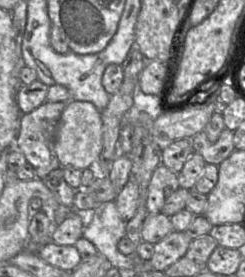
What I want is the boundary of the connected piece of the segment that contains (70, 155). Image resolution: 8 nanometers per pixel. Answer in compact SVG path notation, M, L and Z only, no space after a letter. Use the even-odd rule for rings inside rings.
M78 100L67 102L58 122L54 147L60 166L72 166L80 170L89 168L100 157L102 132L101 111L91 102Z

